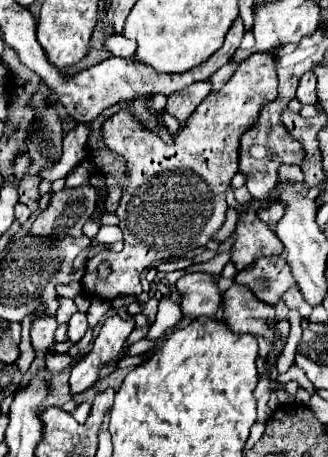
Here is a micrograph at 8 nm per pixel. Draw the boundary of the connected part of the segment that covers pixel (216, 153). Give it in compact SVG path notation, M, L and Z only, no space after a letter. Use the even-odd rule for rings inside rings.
M259 52L259 54L247 56L239 64L239 68L231 76L231 80L219 92L211 92L199 104L199 108L187 120L185 128L175 136L173 144L165 144L159 138L159 134L155 130L149 130L147 126L143 126L131 114L129 108L119 110L117 114L113 114L111 118L107 118L103 122L101 136L103 136L105 146L109 150L117 152L119 156L123 156L125 166L127 166L123 196L121 196L119 208L115 212L119 218L119 228L123 232L123 250L121 252L105 250L87 262L87 270L83 276L83 294L85 296L97 298L101 302L109 302L117 296L139 296L143 292L139 278L141 278L141 272L147 268L147 264L159 264L159 262L171 260L169 248L173 248L173 260L183 258L187 252L191 252L195 248L203 248L213 238L213 234L219 232L219 228L225 222L225 210L227 210L225 192L239 166L239 156L237 156L239 136L255 124L255 120L259 116L259 108L263 104L275 100L275 96L277 96L277 74L275 74L273 56L267 52ZM101 262L109 262L113 268L113 274L107 280L97 278L97 266Z

